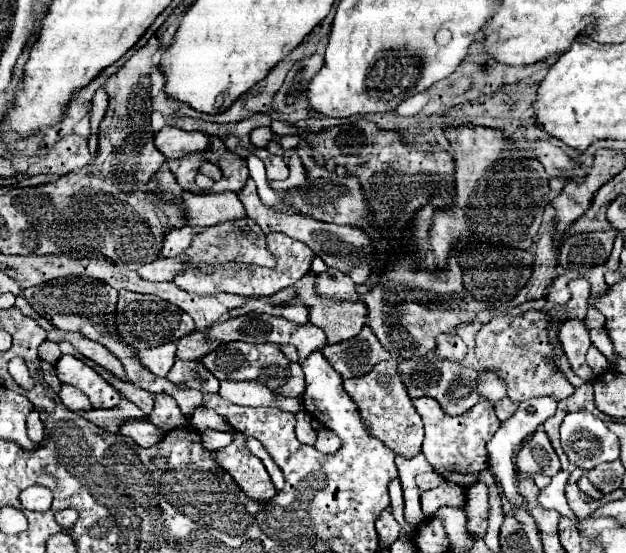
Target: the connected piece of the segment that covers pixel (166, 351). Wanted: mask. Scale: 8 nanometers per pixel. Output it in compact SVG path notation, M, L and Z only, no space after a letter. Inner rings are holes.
M168 342L164 346L156 346L150 350L142 350L138 352L138 358L144 366L148 366L148 370L156 376L166 376L170 372L170 368L176 362L176 344Z

